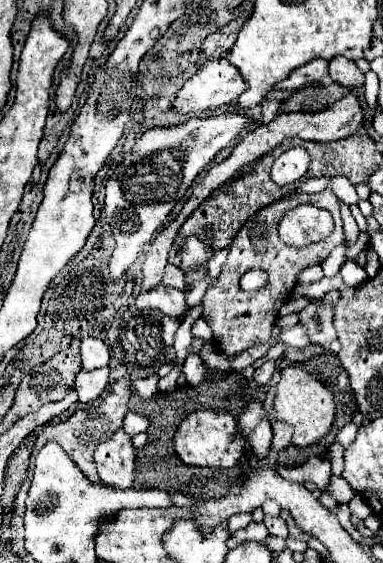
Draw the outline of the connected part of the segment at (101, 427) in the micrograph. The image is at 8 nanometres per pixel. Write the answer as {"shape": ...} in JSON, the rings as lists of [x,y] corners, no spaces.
{"shape":[[[130,375],[122,377],[120,381],[116,381],[110,391],[106,393],[106,397],[100,401],[100,403],[88,403],[88,405],[82,405],[82,403],[76,403],[76,413],[72,417],[68,417],[66,421],[50,421],[46,423],[40,433],[38,433],[38,439],[36,439],[36,445],[32,449],[32,457],[30,461],[34,459],[34,455],[38,453],[38,449],[48,443],[48,441],[56,441],[62,445],[62,449],[70,455],[70,459],[84,471],[84,475],[88,479],[92,479],[94,483],[100,483],[98,475],[96,475],[96,465],[94,465],[94,449],[98,443],[106,441],[114,431],[118,431],[122,427],[122,421],[124,421],[124,415],[128,411],[128,401],[130,401],[130,395],[132,395],[132,387],[128,385],[130,383]]]}

